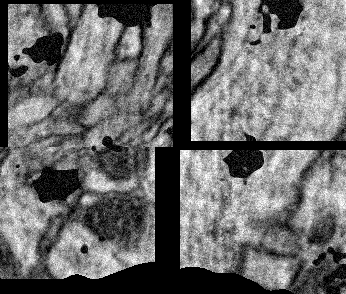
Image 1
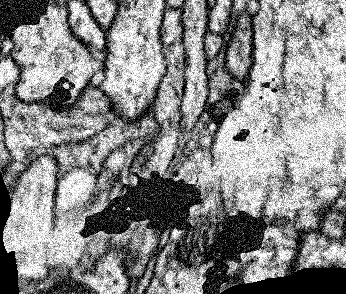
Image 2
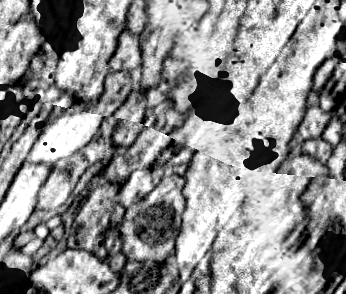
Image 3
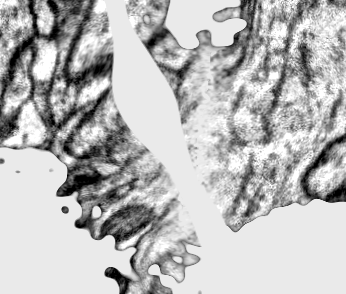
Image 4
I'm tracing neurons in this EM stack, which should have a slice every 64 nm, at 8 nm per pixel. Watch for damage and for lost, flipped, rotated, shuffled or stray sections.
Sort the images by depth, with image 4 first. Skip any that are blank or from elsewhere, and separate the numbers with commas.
4, 3, 1, 2

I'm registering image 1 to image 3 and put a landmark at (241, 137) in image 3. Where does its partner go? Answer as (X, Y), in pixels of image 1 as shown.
(287, 125)

